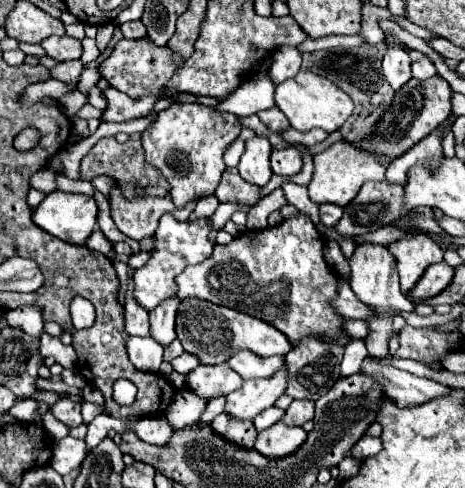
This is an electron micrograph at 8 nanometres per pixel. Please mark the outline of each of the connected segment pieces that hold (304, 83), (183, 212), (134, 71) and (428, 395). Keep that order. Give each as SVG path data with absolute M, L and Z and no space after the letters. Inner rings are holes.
M299 72L295 78L277 84L275 104L289 118L289 124L299 132L309 132L313 128L335 132L353 112L353 100L343 90L339 90L331 80L313 72Z
M115 188L111 192L111 216L117 224L117 228L133 240L153 236L155 228L159 224L159 216L163 216L163 212L171 212L177 220L187 220L189 214L193 212L193 208L195 208L195 204L177 208L171 202L171 196L165 196L165 198L145 196L145 198L127 200L127 198L123 198L119 188Z
M141 38L141 40L121 40L117 42L117 46L113 48L111 56L101 62L101 74L103 78L117 90L129 94L131 98L141 98L149 94L159 94L169 83L169 78L173 76L175 68L179 68L183 64L181 56L169 52L167 48L159 48L155 46L149 38Z
M365 358L361 364L361 372L375 376L379 384L383 384L383 390L389 398L395 398L399 406L415 406L423 404L425 400L433 400L437 396L443 396L449 392L447 386L429 380L429 378L419 378L411 372L399 370L395 366L383 364L375 358Z

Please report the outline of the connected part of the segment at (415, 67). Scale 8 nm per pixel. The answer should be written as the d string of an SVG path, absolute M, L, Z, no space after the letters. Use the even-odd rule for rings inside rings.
M421 58L421 60L413 62L411 70L413 70L413 78L419 78L419 80L427 80L437 74L437 68L429 58Z

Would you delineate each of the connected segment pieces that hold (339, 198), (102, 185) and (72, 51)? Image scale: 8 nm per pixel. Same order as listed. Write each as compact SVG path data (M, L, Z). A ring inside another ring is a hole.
M343 140L335 142L325 152L317 154L313 158L313 162L315 162L315 172L313 172L313 178L309 184L309 198L315 204L331 202L337 206L347 206L357 196L363 182L381 182L381 180L385 180L385 170L387 170L385 160L379 160L373 154L357 150L355 146L351 146Z
M106 175L98 176L91 182L107 199L109 198L110 191L117 185L115 179Z
M51 36L47 40L41 42L41 48L45 50L45 54L57 62L63 60L75 60L81 58L81 42L71 38L71 36Z

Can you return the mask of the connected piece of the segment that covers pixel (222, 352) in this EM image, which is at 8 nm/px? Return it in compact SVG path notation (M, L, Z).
M199 298L181 300L177 312L177 338L181 340L185 352L195 354L203 364L221 364L243 348L255 352L257 356L287 356L287 352L293 348L287 336L275 326L259 318L247 316L243 312L225 306L215 306Z

